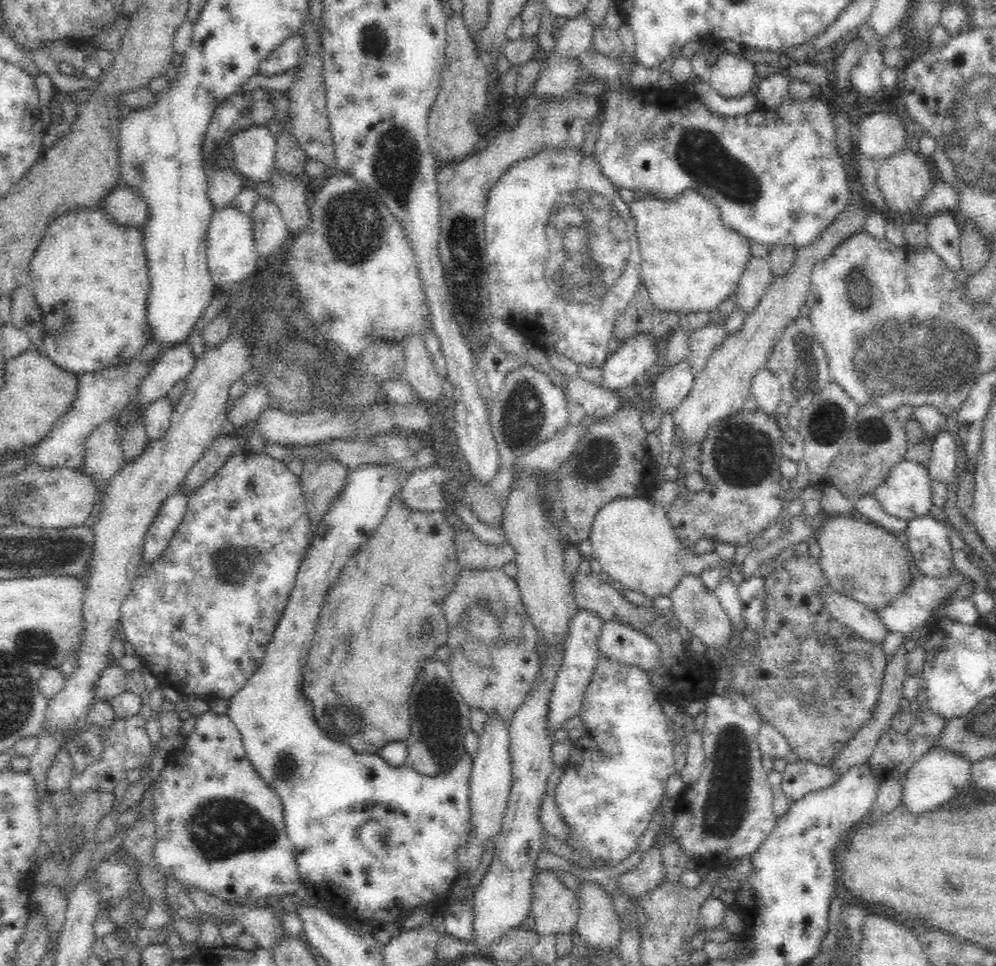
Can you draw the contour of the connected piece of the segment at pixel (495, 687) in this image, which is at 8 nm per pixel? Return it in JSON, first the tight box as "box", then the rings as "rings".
{"box":[442,568,544,726],"rings":[[[460,568],[458,574],[460,580],[454,592],[446,598],[446,604],[442,606],[442,614],[450,624],[450,634],[446,638],[446,646],[450,648],[450,662],[448,662],[450,676],[470,708],[482,710],[484,714],[488,714],[488,718],[502,718],[510,726],[514,714],[518,714],[522,704],[528,700],[534,684],[538,682],[544,670],[540,666],[540,654],[536,650],[538,646],[536,640],[540,638],[540,632],[536,630],[536,624],[526,612],[518,582],[508,578],[502,572],[502,568],[482,570],[482,572],[466,572]]]}

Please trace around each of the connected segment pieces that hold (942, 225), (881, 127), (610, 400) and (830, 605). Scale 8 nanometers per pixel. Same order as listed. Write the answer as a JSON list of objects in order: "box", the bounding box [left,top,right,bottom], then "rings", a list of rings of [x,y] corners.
[{"box":[926,212,962,270],"rings":[[[940,212],[926,220],[928,230],[928,246],[944,260],[948,270],[960,270],[960,240],[962,226],[958,224],[952,212]]]},{"box":[854,112,906,162],"rings":[[[874,112],[860,118],[854,132],[856,148],[876,162],[894,156],[896,148],[902,148],[906,140],[902,118],[894,112]]]},{"box":[562,374,620,422],"rings":[[[580,374],[562,376],[564,378],[564,396],[574,404],[582,404],[586,410],[588,422],[596,422],[604,416],[612,416],[620,408],[620,396],[612,390],[604,390],[598,384],[584,380]]]},{"box":[822,586,890,644],"rings":[[[828,586],[826,590],[822,590],[822,604],[824,608],[838,620],[842,620],[844,624],[848,624],[850,628],[854,628],[864,640],[870,640],[874,644],[884,644],[886,636],[890,634],[890,630],[880,622],[880,616],[876,614],[876,610],[844,598],[840,594],[836,594],[832,590],[832,586]]]}]

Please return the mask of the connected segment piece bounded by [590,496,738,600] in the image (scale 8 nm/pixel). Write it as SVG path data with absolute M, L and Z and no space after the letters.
M616 498L606 502L594 518L592 524L592 534L590 534L590 542L592 542L592 558L596 558L600 562L602 572L606 572L606 576L614 582L620 582L624 588L630 588L632 592L642 594L644 598L666 598L674 592L674 588L680 584L680 580L688 574L696 574L700 576L702 570L710 570L714 566L728 566L734 568L734 572L738 570L738 566L734 562L722 562L714 552L704 554L704 558L696 558L694 554L690 554L686 548L682 548L680 538L676 528L672 528L668 516L666 516L666 508L658 502L654 502L652 498Z

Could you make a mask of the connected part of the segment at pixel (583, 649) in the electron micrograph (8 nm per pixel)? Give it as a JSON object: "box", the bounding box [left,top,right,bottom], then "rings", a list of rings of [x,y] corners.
{"box":[548,610,604,738],"rings":[[[578,610],[578,614],[574,614],[574,618],[570,620],[570,630],[566,634],[566,644],[564,644],[564,662],[558,670],[558,678],[550,696],[550,706],[548,706],[548,730],[550,736],[554,738],[558,730],[562,730],[564,722],[568,722],[570,718],[578,716],[578,710],[582,706],[584,694],[588,690],[588,684],[592,682],[592,674],[598,666],[600,660],[600,652],[598,652],[598,636],[602,632],[602,624],[604,620],[598,618],[594,612],[590,610]]]}

